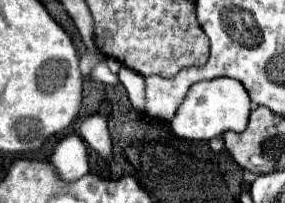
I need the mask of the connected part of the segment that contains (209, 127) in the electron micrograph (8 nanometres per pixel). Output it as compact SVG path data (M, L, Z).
M218 77L210 81L198 81L190 87L182 105L170 121L172 131L188 141L210 141L226 131L244 131L248 125L252 103L244 85L230 77Z

